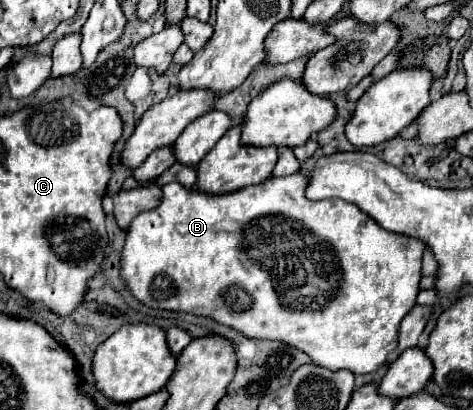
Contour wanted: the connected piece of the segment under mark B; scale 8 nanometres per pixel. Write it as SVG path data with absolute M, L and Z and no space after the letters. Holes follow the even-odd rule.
M295 173L289 177L269 177L267 181L259 185L251 185L251 187L245 187L227 195L209 195L199 189L185 189L177 181L165 185L161 205L153 211L145 211L139 217L135 217L127 229L127 241L121 253L121 279L125 287L131 291L135 299L139 299L143 305L151 309L183 311L183 313L193 313L199 317L209 317L221 325L241 331L249 339L269 339L269 341L279 341L279 343L297 347L299 351L307 353L313 363L329 371L349 369L355 375L377 371L387 361L387 357L395 351L399 323L415 305L415 299L419 293L419 281L421 281L421 255L427 247L425 243L417 239L409 239L407 235L385 231L369 215L365 215L355 203L343 201L343 199L309 201L305 197L305 187L307 187L307 177L301 173ZM243 291L253 299L247 311L243 311Z

